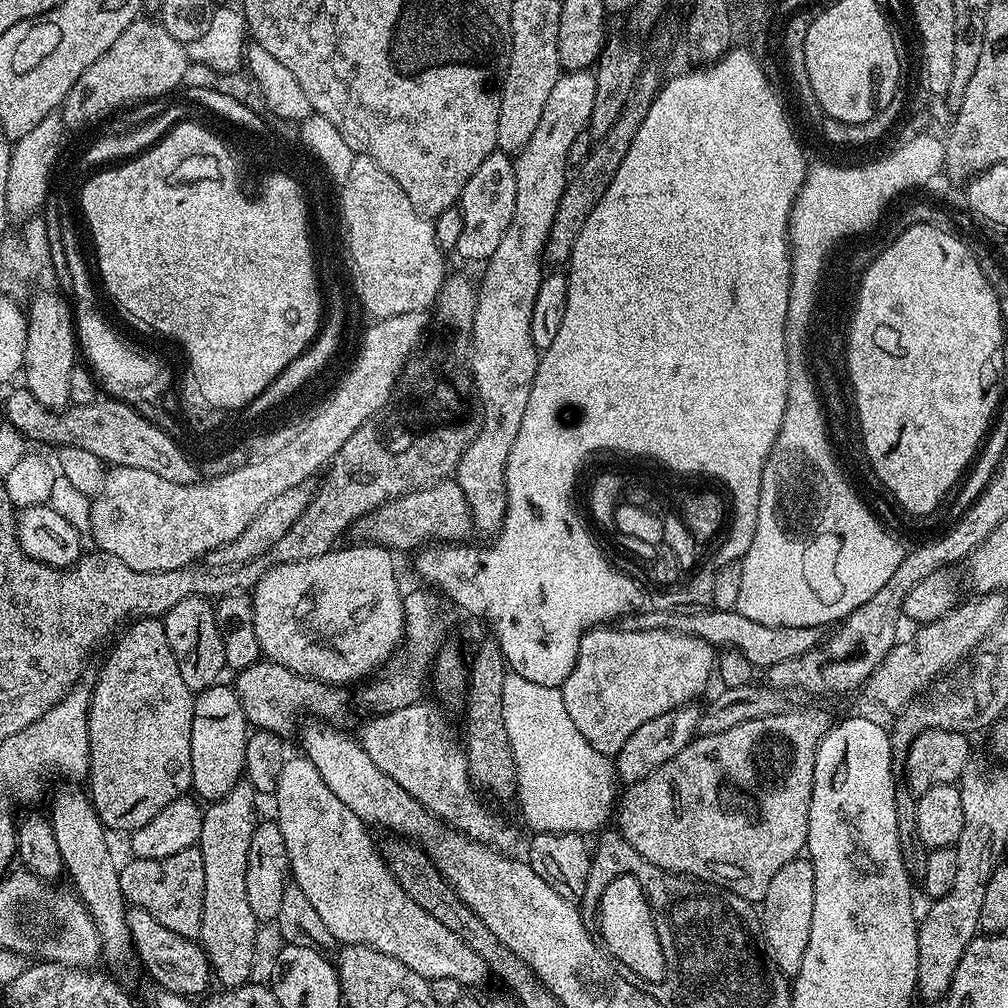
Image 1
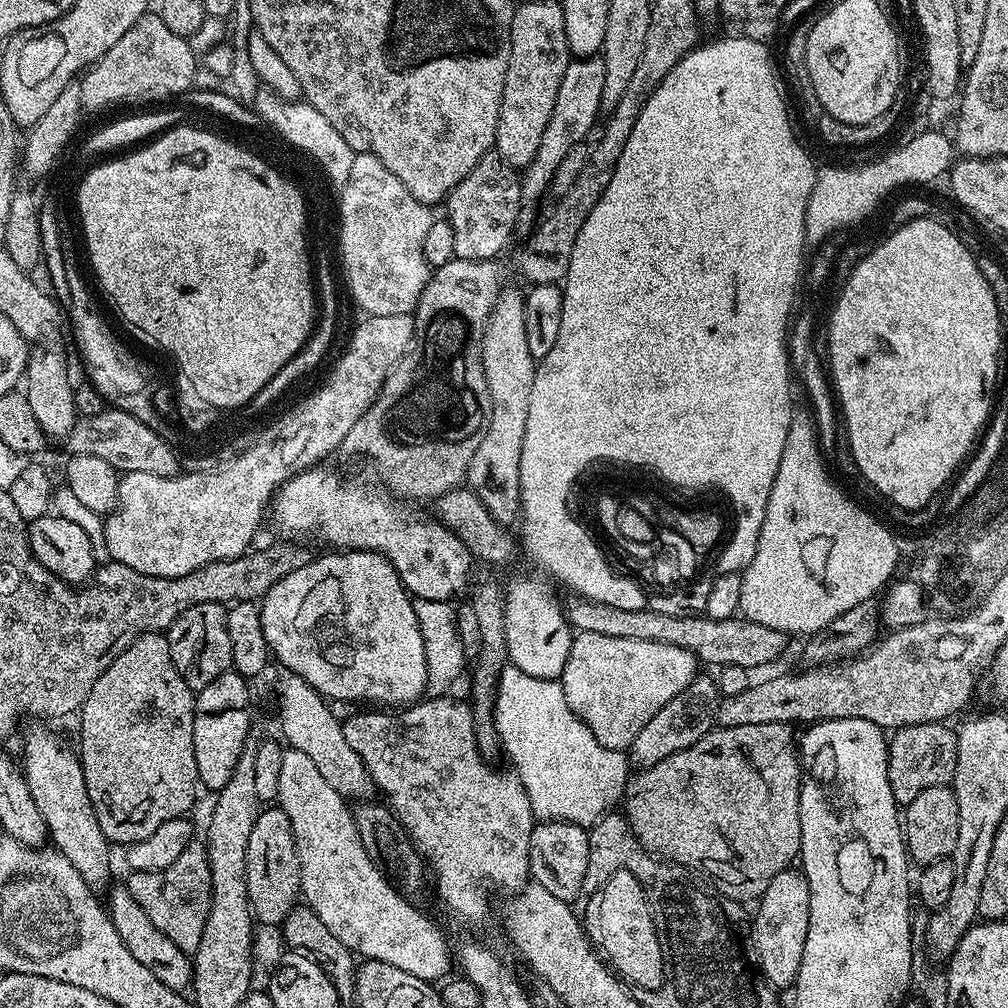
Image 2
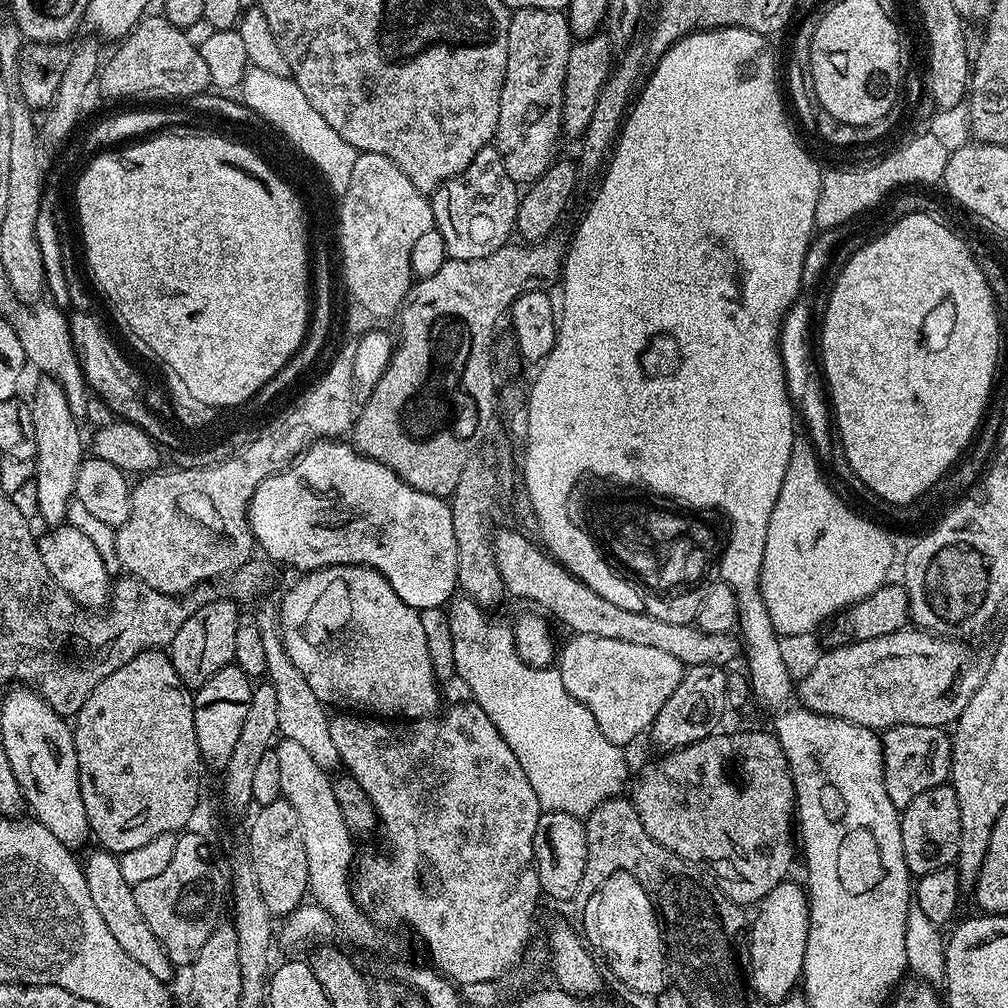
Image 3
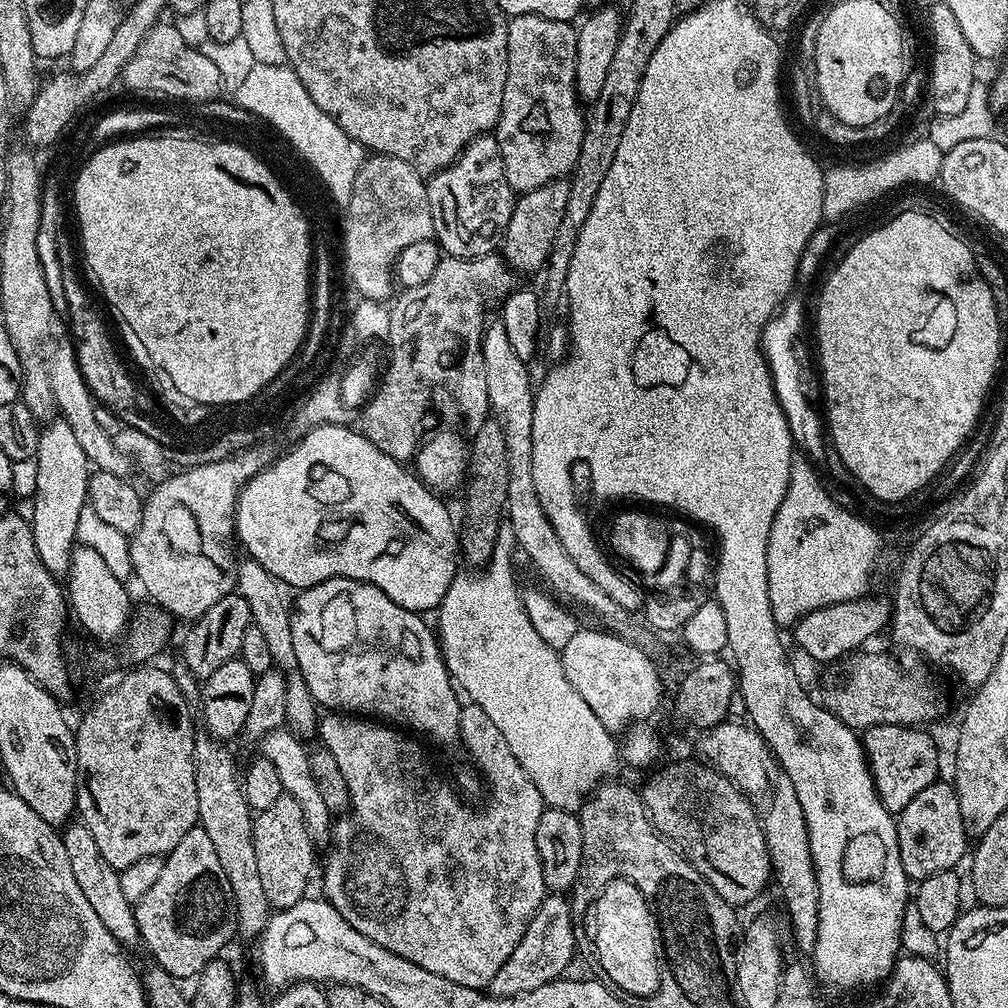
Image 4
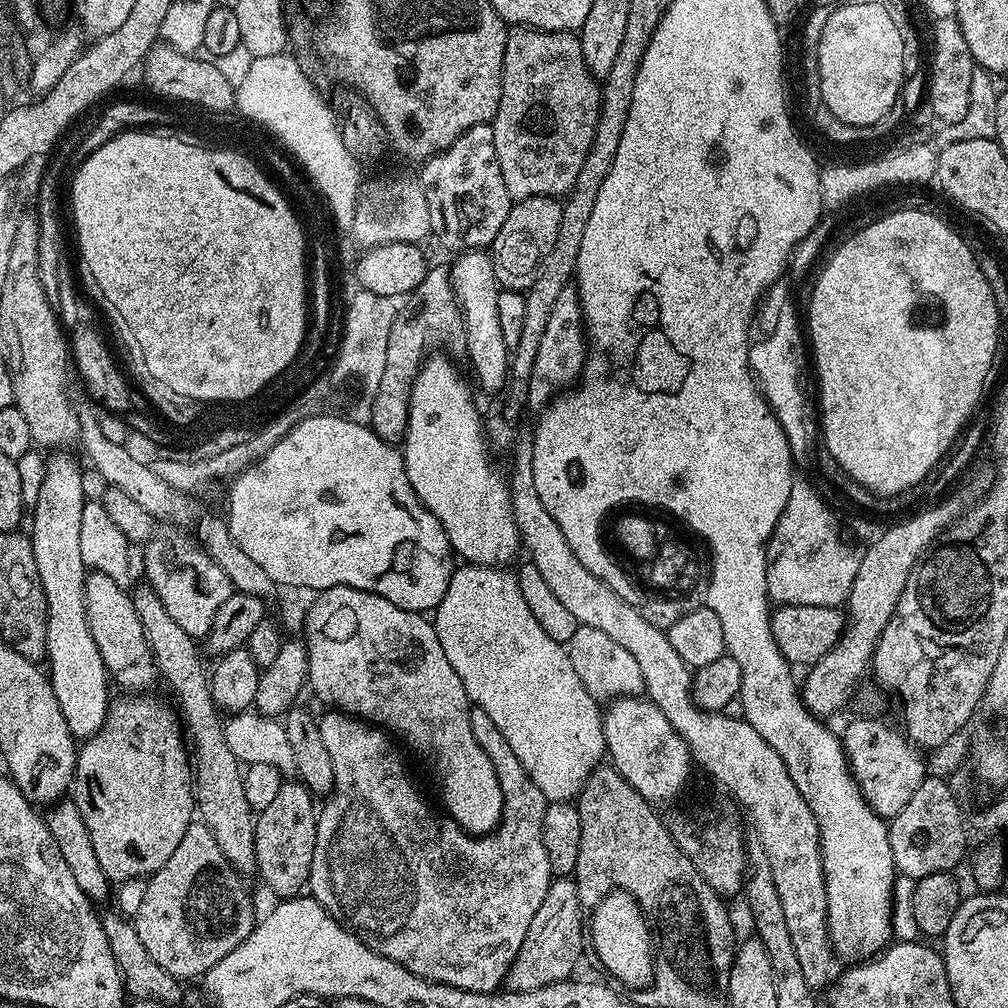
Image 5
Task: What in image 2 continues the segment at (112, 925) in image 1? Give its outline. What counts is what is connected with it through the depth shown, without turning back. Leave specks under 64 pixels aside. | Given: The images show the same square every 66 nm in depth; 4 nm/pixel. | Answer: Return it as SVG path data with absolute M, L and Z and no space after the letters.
M36 722L24 736L24 760L22 771L26 786L30 786L30 798L42 813L42 822L48 827L48 840L78 870L82 882L93 890L109 887L112 864L108 861L110 842L94 818L94 806L90 806L90 794L86 794L86 778L82 774L80 757L64 745L64 740L56 732L51 732L43 723Z

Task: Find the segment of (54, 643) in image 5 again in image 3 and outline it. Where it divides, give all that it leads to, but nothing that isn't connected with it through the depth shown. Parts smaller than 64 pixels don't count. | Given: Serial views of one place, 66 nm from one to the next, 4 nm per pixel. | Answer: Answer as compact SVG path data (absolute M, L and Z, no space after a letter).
M41 379L36 393L30 399L34 438L36 439L36 459L34 461L34 489L36 488L36 508L48 526L59 526L67 521L69 501L76 495L76 479L80 461L85 459L86 444L80 441L78 417L70 410L66 394L58 381Z

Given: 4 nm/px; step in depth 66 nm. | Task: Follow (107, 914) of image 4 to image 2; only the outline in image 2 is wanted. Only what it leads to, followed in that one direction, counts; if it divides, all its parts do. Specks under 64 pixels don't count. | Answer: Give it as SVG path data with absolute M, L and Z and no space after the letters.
M127 886L109 887L106 895L108 917L114 922L114 930L118 930L118 938L122 938L126 950L130 950L130 954L134 954L134 958L138 958L138 962L142 962L142 966L146 966L146 970L158 978L158 982L177 990L187 989L192 983L192 960L189 953L178 950L178 946L174 946L174 942L170 942L170 938L166 938L166 934L162 934L162 930L158 930L150 918L146 918L146 910L134 902Z

